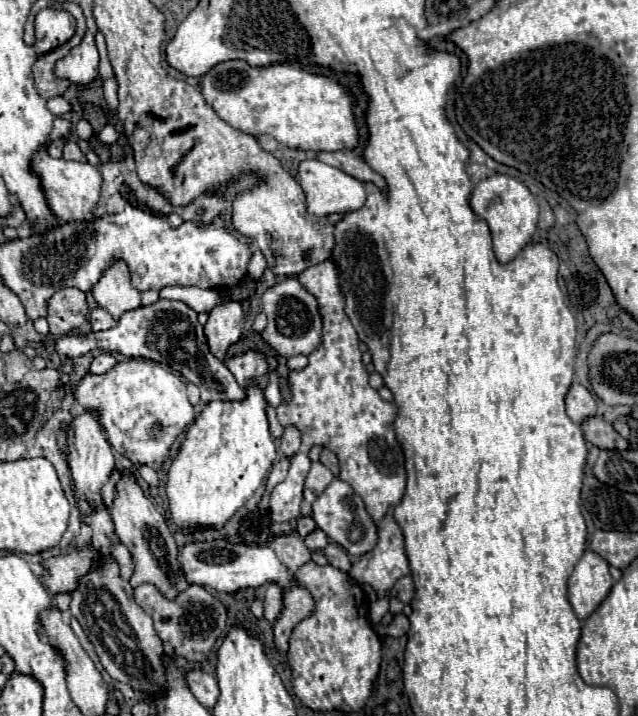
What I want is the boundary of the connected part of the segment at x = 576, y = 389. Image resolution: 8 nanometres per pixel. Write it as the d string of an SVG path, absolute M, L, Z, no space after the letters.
M577 380L569 388L569 392L565 396L565 404L567 404L567 416L575 424L581 424L585 418L595 416L595 412L597 412L591 392L585 386L581 386Z

